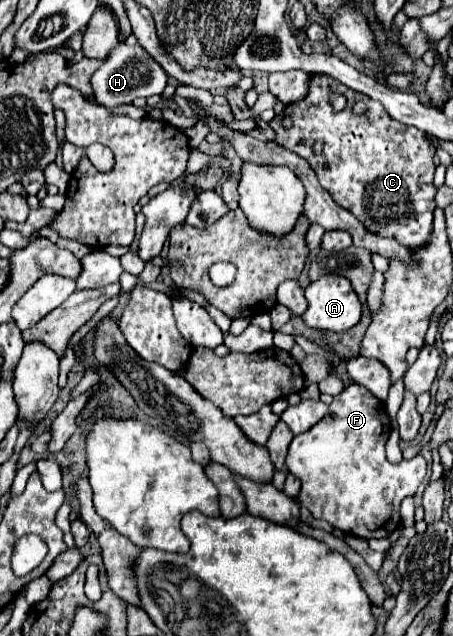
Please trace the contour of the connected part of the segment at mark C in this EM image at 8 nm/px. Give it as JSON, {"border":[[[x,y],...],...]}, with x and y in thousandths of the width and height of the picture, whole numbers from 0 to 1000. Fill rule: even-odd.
{"border":[[[689,118],[680,149],[640,165],[640,175],[609,181],[596,197],[609,206],[609,225],[671,247],[733,313],[773,332],[812,363],[874,376],[901,392],[945,385],[954,373],[954,332],[962,329],[962,297],[954,291],[962,266],[954,247],[962,234],[927,203],[870,190],[839,162],[724,118]],[[733,146],[755,146],[768,156],[751,178],[728,162]],[[786,159],[812,165],[799,181],[777,178]],[[627,187],[640,187],[645,200],[627,200]],[[698,219],[715,222],[711,244],[689,244],[689,225]]]}

